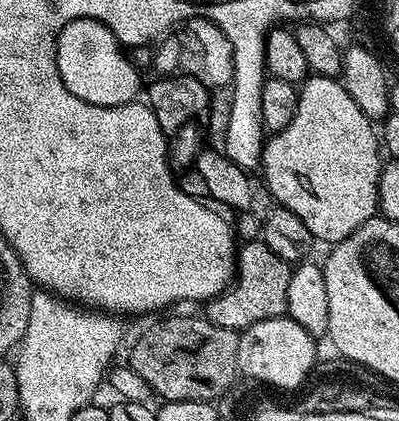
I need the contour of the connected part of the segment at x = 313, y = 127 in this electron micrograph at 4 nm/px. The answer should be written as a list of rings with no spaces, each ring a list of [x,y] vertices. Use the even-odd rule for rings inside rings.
[[[311,74],[301,84],[296,105],[296,117],[288,129],[273,132],[265,140],[260,164],[261,178],[269,189],[273,202],[280,207],[292,209],[304,225],[314,234],[315,240],[333,245],[344,241],[360,225],[375,218],[378,211],[378,173],[382,169],[383,160],[380,155],[380,139],[376,134],[375,124],[348,97],[341,82],[337,78],[329,79],[323,75]]]

